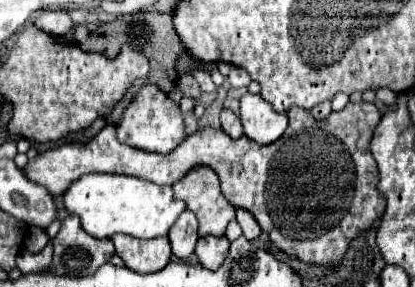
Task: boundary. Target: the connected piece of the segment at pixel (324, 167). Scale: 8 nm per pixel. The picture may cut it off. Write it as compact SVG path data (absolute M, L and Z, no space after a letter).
M361 101L361 103L349 103L341 111L331 111L325 121L315 121L313 115L301 107L291 107L287 115L289 115L289 127L285 129L285 135L281 135L281 139L277 139L271 145L259 145L249 137L231 139L221 129L205 127L205 129L197 129L177 149L173 149L167 155L147 153L147 151L129 147L125 143L119 143L115 137L115 127L107 125L89 143L65 143L37 155L35 159L29 159L27 165L23 167L23 173L33 183L43 185L57 199L65 191L65 187L69 187L75 179L79 179L85 173L119 173L119 175L147 179L157 185L173 185L189 169L193 169L199 163L205 163L217 173L225 199L233 207L241 207L249 211L259 223L259 227L277 245L279 251L287 253L289 257L297 257L305 263L315 263L321 267L335 269L345 259L349 243L359 233L369 231L371 225L385 211L385 199L381 199L381 193L377 191L379 169L369 151L369 143L381 119L381 113L375 103Z

